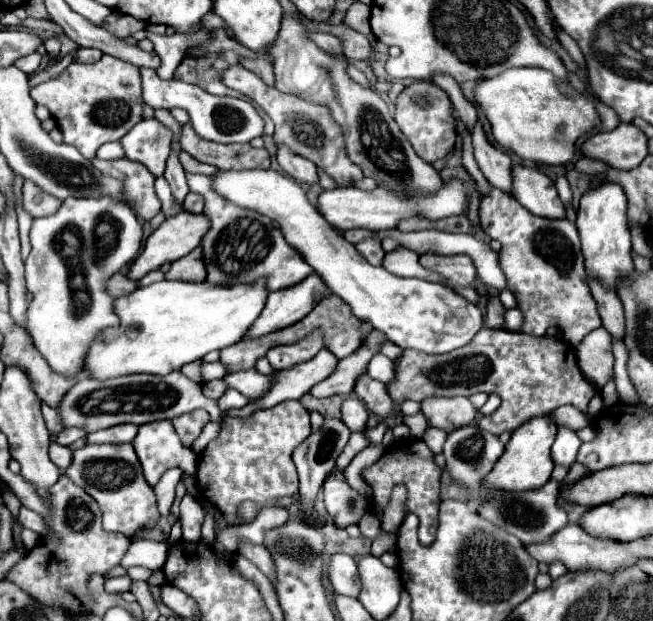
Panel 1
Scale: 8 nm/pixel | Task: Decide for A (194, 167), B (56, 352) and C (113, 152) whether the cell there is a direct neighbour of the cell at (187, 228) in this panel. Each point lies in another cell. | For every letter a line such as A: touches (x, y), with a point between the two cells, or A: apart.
A: apart
B: touches (135, 258)
C: apart

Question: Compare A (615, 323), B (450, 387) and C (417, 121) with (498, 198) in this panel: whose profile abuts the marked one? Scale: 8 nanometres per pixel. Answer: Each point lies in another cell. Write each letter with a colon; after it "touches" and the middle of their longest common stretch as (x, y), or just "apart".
A: touches (594, 300)
B: touches (532, 334)
C: apart

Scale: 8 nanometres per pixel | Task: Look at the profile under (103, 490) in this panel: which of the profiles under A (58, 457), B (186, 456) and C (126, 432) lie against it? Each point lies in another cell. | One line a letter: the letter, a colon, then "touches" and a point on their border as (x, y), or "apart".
A: touches (69, 462)
B: touches (141, 467)
C: touches (109, 442)

